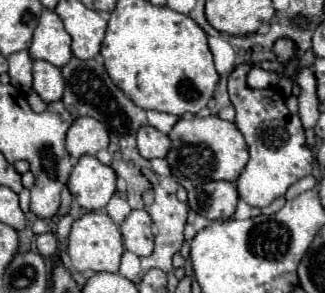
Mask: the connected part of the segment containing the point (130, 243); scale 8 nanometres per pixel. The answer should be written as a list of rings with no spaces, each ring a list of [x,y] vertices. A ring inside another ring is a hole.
[[[132,210],[120,224],[124,236],[124,248],[136,256],[150,256],[154,248],[152,220],[144,210]]]

